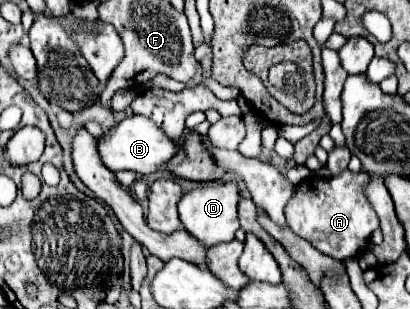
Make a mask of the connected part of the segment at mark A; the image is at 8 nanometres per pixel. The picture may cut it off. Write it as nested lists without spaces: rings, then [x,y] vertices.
[[[343,170],[333,178],[311,176],[303,180],[295,188],[291,202],[285,206],[289,228],[297,236],[311,242],[313,248],[335,260],[343,262],[349,256],[361,256],[369,246],[371,234],[379,228],[379,218],[365,196],[367,184],[369,176],[365,172],[353,174],[351,170]]]

